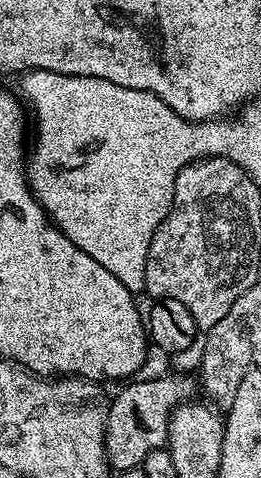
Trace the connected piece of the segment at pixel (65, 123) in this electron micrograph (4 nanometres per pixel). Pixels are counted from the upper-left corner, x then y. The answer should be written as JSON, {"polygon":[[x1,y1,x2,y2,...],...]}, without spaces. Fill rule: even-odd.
{"polygon":[[32,70,21,75,22,78,22,98,21,101,27,102,30,105,30,110,34,113,34,150,32,146,32,153,28,158,28,165,26,167,26,179,30,182,30,190,34,194,34,198,50,215,55,226,60,232,64,232,64,236,68,236,68,240,72,240,72,244,76,244,76,248,80,248,80,252,88,252,88,256,92,256,92,260,96,260,96,264,104,264,104,268,108,268,108,272,112,272,112,276,116,276,116,280,120,280,120,284,124,284,124,288,128,288,132,292,145,291,144,284,144,264,148,256,148,248,152,236,158,230,158,226,168,216,170,206,174,203,174,185,176,184,176,176,188,164,199,162,201,158,234,158,236,154,236,126,233,121,227,120,211,120,208,122,189,122,187,118,180,117,176,112,172,112,172,108,168,108,168,104,164,104,164,100,160,100,152,92,147,90,137,90,136,88,124,88,120,84,112,84,112,80,100,80,92,76,68,76,60,72,48,72,47,70]]}

